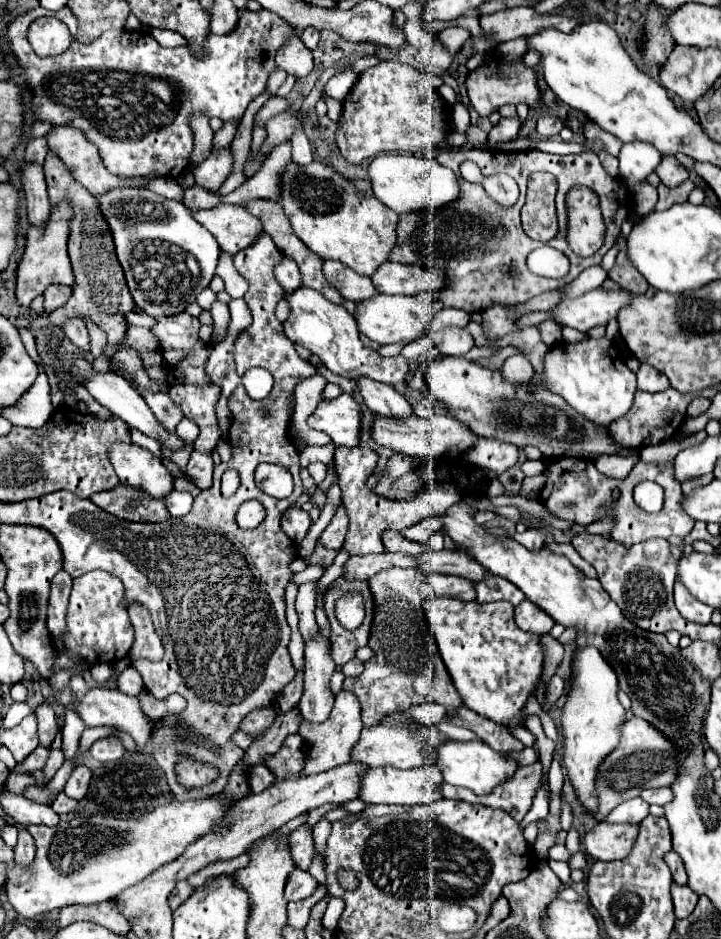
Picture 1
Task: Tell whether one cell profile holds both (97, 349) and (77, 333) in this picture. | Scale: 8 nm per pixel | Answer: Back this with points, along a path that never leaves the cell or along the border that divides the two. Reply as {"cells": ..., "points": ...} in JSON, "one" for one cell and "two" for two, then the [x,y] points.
{"cells":"two","points":[[87,322],[86,325],[90,334],[90,352]]}

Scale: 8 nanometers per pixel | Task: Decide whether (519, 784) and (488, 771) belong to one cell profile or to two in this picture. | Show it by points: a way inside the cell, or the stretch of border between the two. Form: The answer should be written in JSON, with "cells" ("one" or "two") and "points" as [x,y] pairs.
{"cells":"two","points":[[446,783],[472,790],[477,796],[484,796],[490,794],[497,786],[504,784],[508,779],[511,779],[520,766]]}

